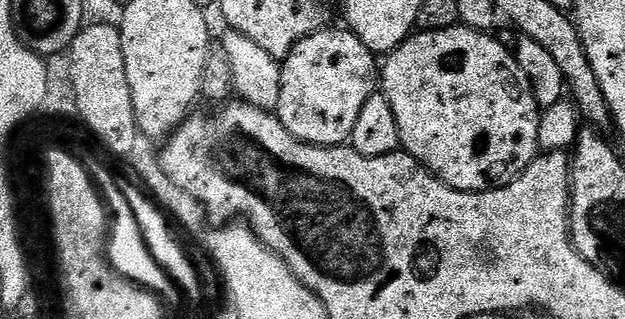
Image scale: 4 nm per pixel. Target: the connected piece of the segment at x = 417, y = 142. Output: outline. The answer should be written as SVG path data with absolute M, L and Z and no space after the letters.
M457 26L446 30L434 30L426 32L423 30L412 34L408 39L402 41L392 52L387 53L385 62L382 64L382 91L384 97L390 102L390 110L394 110L394 118L398 118L398 134L403 151L414 157L419 164L423 164L432 175L438 177L441 182L448 184L459 192L489 192L495 188L506 186L514 182L519 176L531 166L541 151L540 139L538 138L538 126L542 109L536 103L534 90L522 74L522 66L518 66L515 55L504 44L495 40L495 35L486 32L475 32L472 28Z

